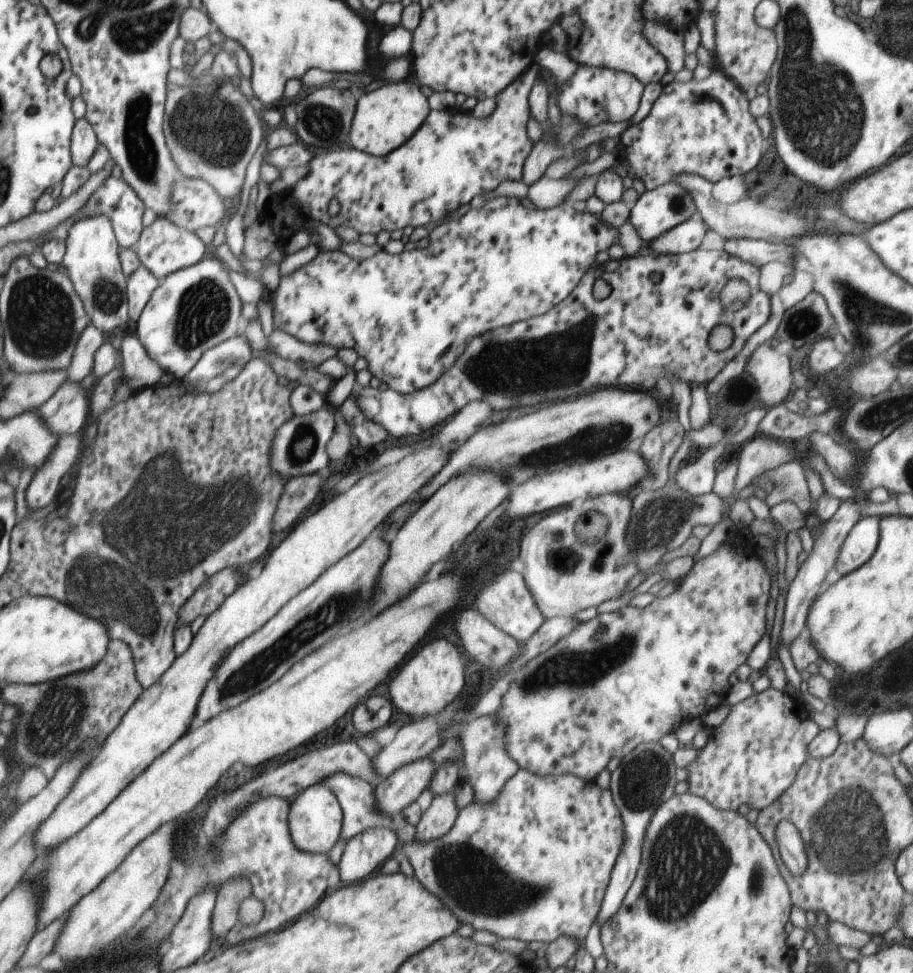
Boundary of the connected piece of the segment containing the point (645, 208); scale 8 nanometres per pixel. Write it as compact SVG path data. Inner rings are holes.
M675 182L647 190L632 204L630 224L644 242L663 236L696 212L694 197Z

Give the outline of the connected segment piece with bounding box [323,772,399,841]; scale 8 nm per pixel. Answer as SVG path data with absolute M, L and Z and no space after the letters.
M344 772L326 778L323 783L336 792L336 796L339 796L343 804L345 810L343 838L347 841L372 827L396 828L396 832L399 832L394 816L380 812L376 808L375 784Z

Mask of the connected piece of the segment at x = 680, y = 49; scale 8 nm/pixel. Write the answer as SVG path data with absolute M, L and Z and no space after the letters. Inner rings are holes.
M656 20L645 21L642 28L644 38L667 57L667 72L680 72L684 67L684 35L674 28L659 24Z

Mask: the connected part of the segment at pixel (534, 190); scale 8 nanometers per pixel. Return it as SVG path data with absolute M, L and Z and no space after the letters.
M545 175L540 180L528 186L528 199L540 210L550 210L566 203L566 196L576 188L583 178L568 179L563 176L552 179Z

